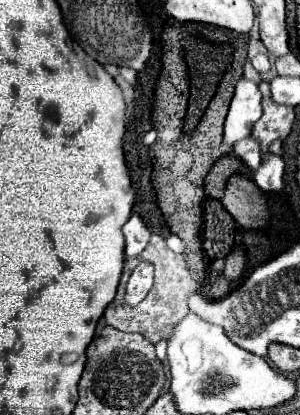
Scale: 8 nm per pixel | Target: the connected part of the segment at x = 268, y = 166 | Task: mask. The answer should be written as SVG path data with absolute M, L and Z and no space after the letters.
M270 155L270 159L260 165L260 171L254 175L254 181L256 181L256 185L262 191L282 193L284 191L282 175L284 175L284 161L282 161L282 157Z

